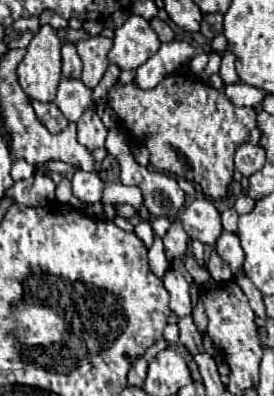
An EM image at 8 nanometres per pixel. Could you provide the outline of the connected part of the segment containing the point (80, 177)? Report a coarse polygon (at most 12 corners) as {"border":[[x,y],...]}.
{"border":[[75,170],[73,194],[83,204],[101,200],[103,180]]}

